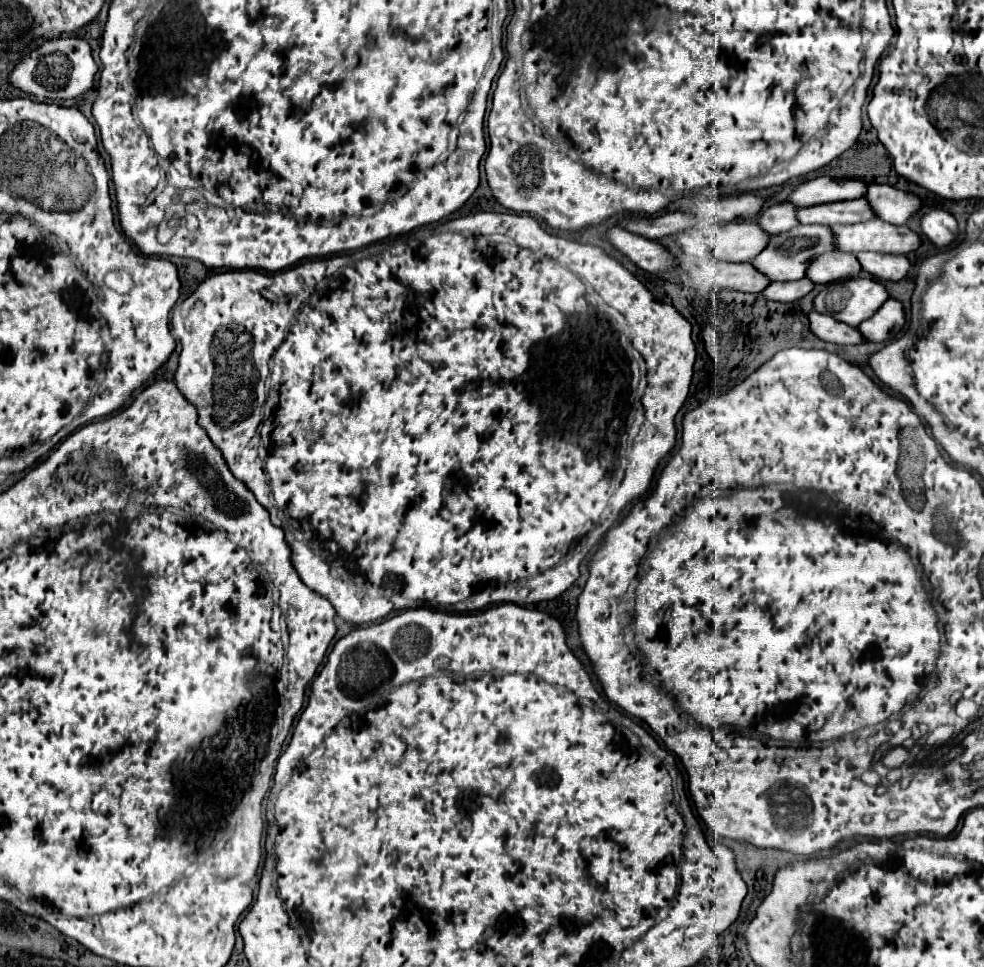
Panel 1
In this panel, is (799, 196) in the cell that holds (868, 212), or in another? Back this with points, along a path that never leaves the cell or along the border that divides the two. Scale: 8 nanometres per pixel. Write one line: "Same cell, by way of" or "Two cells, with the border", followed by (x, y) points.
Two cells, with the border (799, 209), (810, 206), (819, 206), (820, 204), (829, 204), (834, 202), (843, 202), (846, 200), (866, 198)

